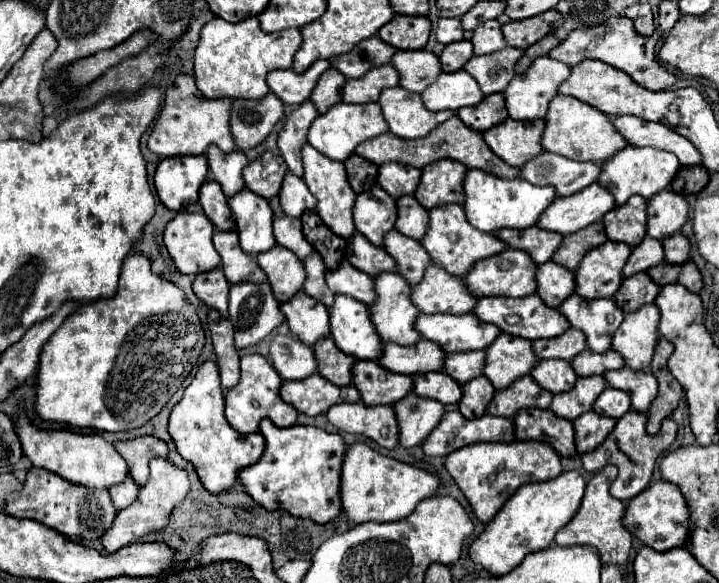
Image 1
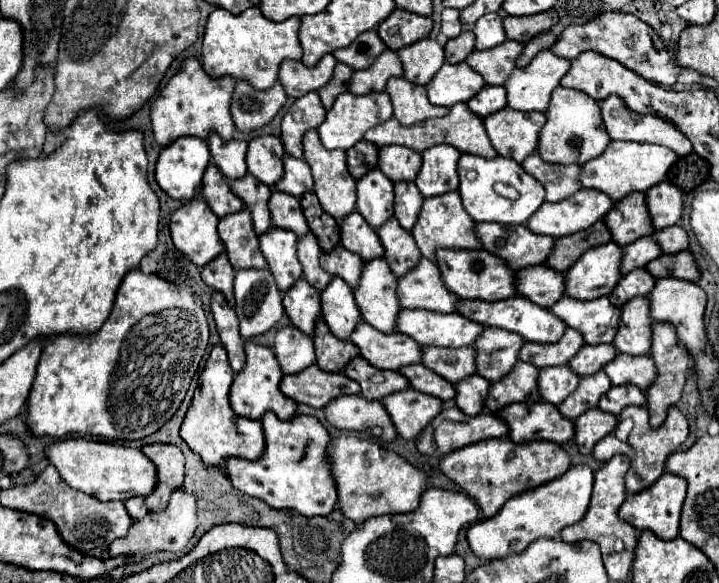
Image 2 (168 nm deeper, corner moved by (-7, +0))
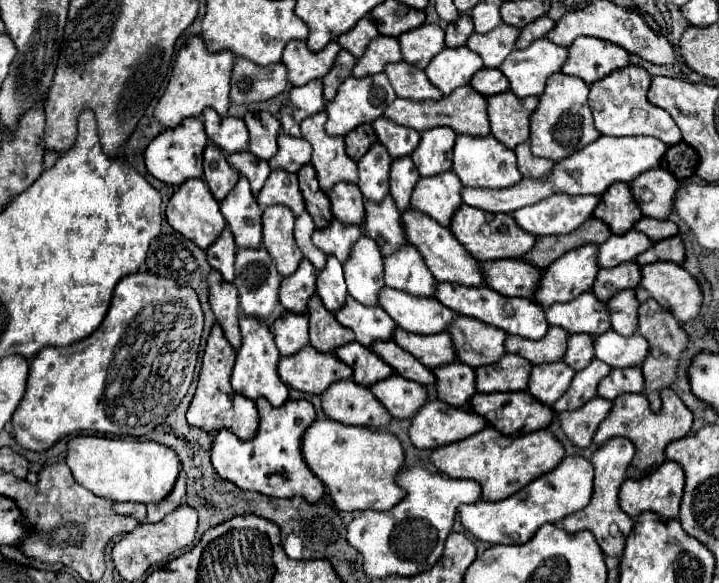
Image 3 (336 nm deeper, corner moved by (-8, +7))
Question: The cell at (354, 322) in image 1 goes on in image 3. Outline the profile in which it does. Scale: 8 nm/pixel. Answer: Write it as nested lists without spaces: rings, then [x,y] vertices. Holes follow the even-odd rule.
[[[328,256],[326,268],[322,272],[318,272],[316,292],[322,298],[328,312],[336,314],[336,312],[340,312],[344,308],[348,292],[346,292],[342,264],[334,256]]]

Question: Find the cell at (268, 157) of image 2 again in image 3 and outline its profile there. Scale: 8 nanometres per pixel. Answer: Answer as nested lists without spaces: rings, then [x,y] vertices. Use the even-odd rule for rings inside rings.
[[[246,114],[244,118],[248,132],[250,132],[250,152],[258,160],[270,160],[278,152],[278,134],[280,134],[280,122],[268,114]]]

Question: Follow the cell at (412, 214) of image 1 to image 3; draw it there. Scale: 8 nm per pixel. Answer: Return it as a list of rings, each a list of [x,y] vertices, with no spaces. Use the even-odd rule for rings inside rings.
[[[410,158],[394,160],[390,168],[390,196],[394,198],[400,212],[406,212],[410,208],[410,196],[414,186],[418,184],[420,174],[416,172],[416,166]]]

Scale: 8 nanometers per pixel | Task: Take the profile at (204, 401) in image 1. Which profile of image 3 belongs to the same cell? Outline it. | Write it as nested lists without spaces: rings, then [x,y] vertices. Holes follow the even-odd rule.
[[[214,324],[212,332],[208,336],[208,342],[206,342],[196,394],[192,398],[192,404],[188,408],[186,418],[188,418],[190,426],[200,428],[200,430],[210,432],[210,434],[216,434],[220,430],[230,430],[240,440],[252,440],[258,432],[258,410],[256,410],[256,404],[252,400],[232,392],[230,374],[234,368],[234,358],[236,358],[236,350],[228,344],[222,328],[218,324]]]

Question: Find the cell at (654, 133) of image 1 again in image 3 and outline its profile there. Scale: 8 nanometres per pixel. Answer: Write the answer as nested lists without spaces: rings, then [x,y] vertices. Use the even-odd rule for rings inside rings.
[[[628,66],[592,84],[588,100],[596,128],[606,136],[654,136],[668,142],[670,146],[682,142],[682,132],[672,120],[672,116],[666,110],[654,106],[646,98],[648,86],[650,86],[650,74],[640,66]]]

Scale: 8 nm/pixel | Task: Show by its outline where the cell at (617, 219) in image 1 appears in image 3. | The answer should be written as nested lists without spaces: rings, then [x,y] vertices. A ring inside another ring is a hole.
[[[612,184],[612,188],[600,198],[600,208],[596,208],[594,216],[604,220],[614,234],[626,234],[642,218],[642,210],[628,184]]]

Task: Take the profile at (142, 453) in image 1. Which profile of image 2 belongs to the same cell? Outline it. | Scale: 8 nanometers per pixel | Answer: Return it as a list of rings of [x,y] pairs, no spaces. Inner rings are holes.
[[[153,443],[141,449],[157,467],[159,483],[153,495],[147,497],[145,505],[149,511],[163,511],[167,507],[171,491],[183,487],[183,453],[175,445]]]

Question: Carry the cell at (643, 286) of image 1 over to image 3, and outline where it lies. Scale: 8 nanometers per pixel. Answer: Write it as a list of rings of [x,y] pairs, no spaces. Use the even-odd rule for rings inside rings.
[[[626,262],[614,268],[602,268],[592,286],[592,292],[600,300],[608,302],[616,292],[624,288],[636,288],[636,284],[640,284],[640,278],[642,278],[642,272],[636,262]]]

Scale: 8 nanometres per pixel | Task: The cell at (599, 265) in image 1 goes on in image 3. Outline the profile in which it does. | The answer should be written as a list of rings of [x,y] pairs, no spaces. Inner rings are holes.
[[[598,244],[576,248],[544,270],[534,300],[544,308],[554,302],[570,302],[592,290],[598,272]]]

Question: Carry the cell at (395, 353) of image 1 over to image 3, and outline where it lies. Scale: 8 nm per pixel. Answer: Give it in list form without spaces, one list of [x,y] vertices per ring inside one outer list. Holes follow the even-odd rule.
[[[348,296],[346,306],[336,314],[336,320],[354,330],[356,342],[370,348],[374,342],[388,342],[394,340],[396,322],[378,306],[378,308],[364,308],[358,300]]]

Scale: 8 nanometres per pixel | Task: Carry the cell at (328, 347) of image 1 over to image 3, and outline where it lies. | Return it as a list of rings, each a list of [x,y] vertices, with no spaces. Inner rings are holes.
[[[314,294],[308,302],[308,318],[310,318],[310,344],[318,352],[336,352],[340,346],[356,340],[354,332],[344,328],[336,316],[328,314],[322,300]]]

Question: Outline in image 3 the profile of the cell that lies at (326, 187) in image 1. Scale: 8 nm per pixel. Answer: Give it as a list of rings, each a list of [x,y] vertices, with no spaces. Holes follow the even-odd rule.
[[[318,112],[310,116],[300,126],[302,138],[312,146],[312,166],[316,168],[316,176],[320,188],[324,192],[332,190],[338,182],[356,184],[358,182],[358,168],[356,162],[344,150],[344,138],[340,136],[326,136],[324,132],[326,112]]]

